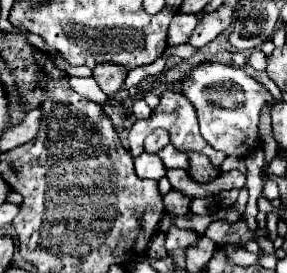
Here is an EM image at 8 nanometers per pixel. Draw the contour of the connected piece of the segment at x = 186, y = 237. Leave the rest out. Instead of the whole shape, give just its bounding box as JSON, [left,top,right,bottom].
[165,226,199,252]

